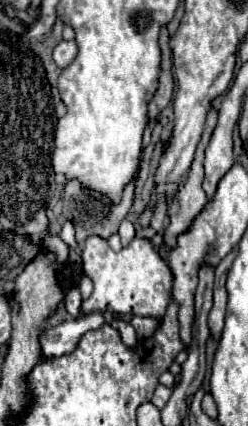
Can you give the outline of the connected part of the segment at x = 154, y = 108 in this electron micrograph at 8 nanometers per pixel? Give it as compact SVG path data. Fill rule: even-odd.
M161 27L161 33L159 33L159 47L161 47L161 61L163 61L163 67L159 71L159 87L149 103L149 127L145 131L145 141L143 145L149 143L149 135L151 135L151 129L153 129L153 123L155 123L155 117L159 115L161 109L165 109L173 97L173 75L171 75L171 47L169 47L169 33L167 33L167 27Z

